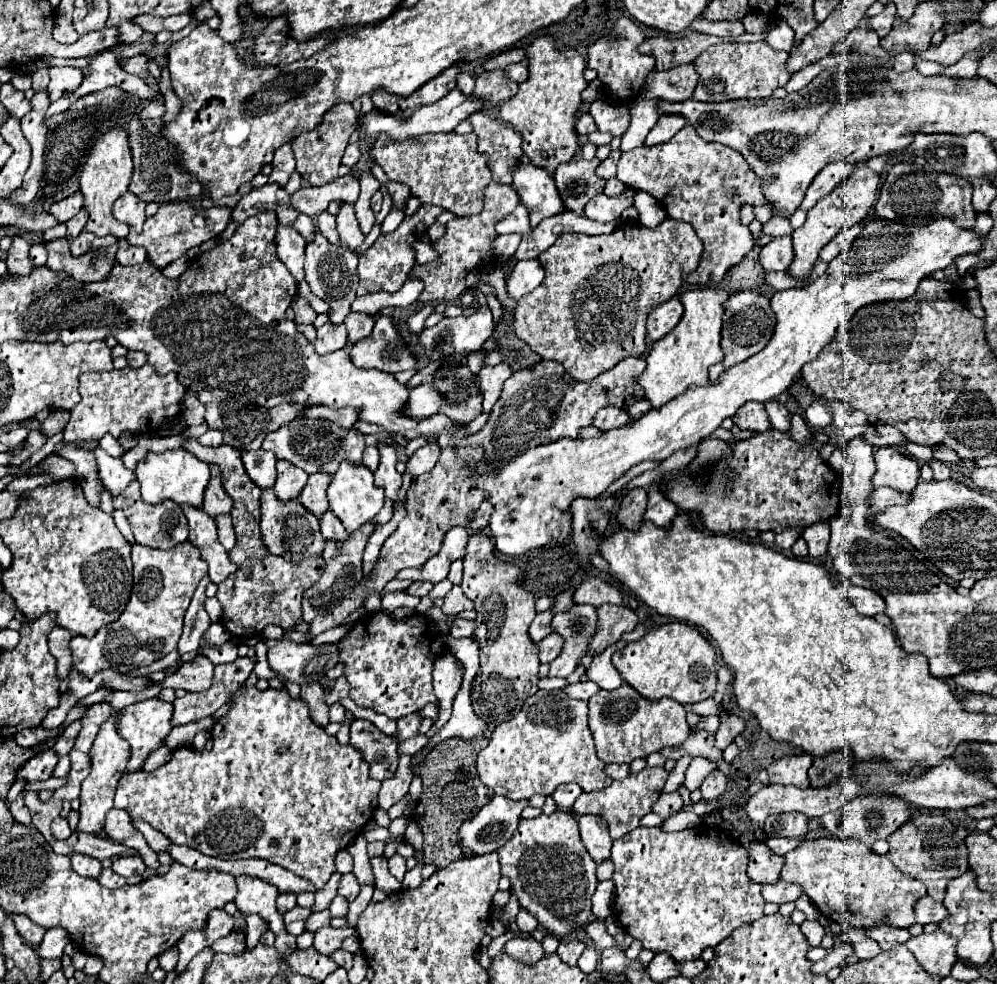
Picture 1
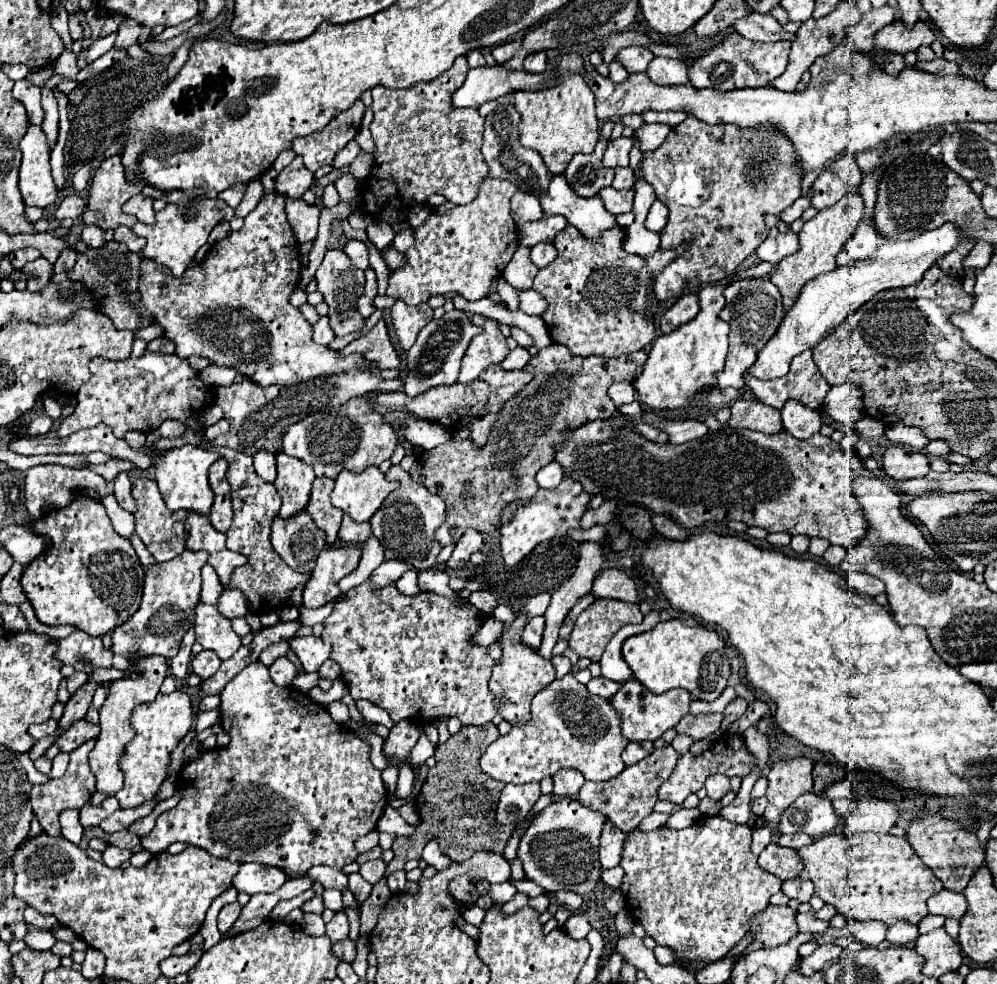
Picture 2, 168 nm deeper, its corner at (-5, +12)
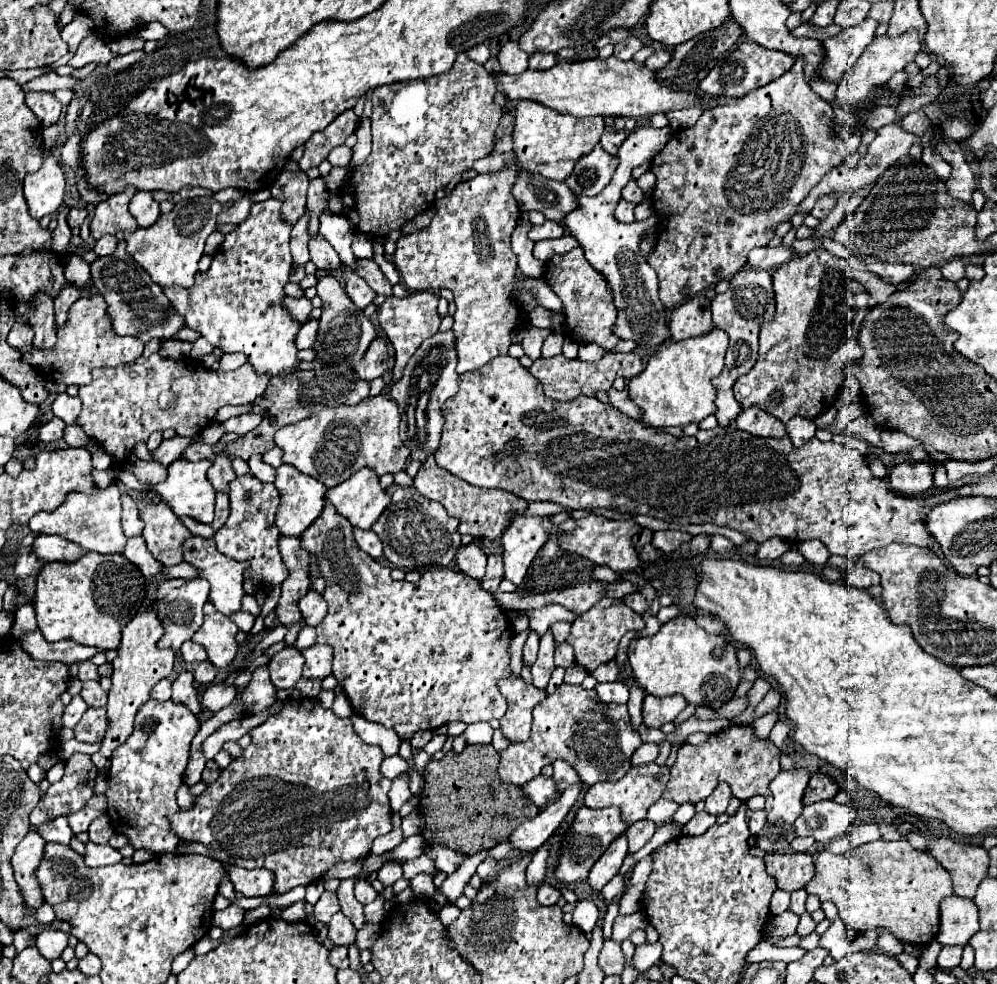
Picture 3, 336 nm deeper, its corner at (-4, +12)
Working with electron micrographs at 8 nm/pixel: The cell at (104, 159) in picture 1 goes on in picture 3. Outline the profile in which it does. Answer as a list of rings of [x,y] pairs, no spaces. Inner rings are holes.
[[[117,193],[95,207],[95,217],[91,221],[91,235],[95,239],[137,229],[137,221],[129,213],[129,201],[133,195],[135,193]]]

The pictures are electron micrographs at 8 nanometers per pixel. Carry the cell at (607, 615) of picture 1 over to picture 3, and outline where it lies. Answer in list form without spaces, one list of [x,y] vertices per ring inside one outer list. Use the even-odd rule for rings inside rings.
[[[601,599],[597,605],[593,605],[589,611],[585,611],[583,615],[579,615],[573,625],[571,625],[571,633],[567,637],[567,643],[573,645],[575,649],[575,663],[585,667],[587,673],[595,671],[601,663],[607,663],[611,659],[615,659],[617,655],[617,645],[621,641],[621,637],[627,631],[641,631],[645,627],[645,621],[641,615],[633,613],[633,609],[629,609],[623,599]]]

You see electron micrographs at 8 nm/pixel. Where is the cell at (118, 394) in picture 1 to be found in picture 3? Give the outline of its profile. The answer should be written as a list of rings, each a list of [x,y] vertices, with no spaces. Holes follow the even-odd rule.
[[[159,353],[139,357],[129,365],[93,369],[93,381],[79,387],[79,399],[83,401],[79,427],[103,447],[113,467],[125,465],[121,461],[129,459],[137,443],[147,443],[151,433],[173,429],[183,437],[199,435],[223,405],[245,405],[261,397],[269,379],[271,377],[257,375],[249,363],[235,371],[217,373],[197,359],[173,361]]]

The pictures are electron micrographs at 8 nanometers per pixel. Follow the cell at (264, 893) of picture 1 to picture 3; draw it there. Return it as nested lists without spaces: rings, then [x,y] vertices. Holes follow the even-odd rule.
[[[231,867],[229,879],[235,885],[235,891],[243,893],[245,897],[263,897],[269,895],[273,889],[273,873],[267,869],[243,869],[243,867]]]

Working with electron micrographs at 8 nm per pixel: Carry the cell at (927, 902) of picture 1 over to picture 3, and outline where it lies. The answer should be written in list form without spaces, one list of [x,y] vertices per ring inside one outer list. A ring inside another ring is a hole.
[[[951,895],[941,901],[941,925],[935,937],[941,945],[965,947],[977,931],[977,905],[971,899]]]

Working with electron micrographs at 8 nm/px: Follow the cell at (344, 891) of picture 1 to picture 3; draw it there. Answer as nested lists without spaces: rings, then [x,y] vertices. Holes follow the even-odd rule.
[[[361,879],[361,881],[355,881],[355,897],[357,897],[359,903],[367,905],[367,903],[371,903],[377,897],[377,891],[371,887],[369,881]]]

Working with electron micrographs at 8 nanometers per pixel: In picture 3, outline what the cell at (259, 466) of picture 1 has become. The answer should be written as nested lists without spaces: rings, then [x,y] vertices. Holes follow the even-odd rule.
[[[253,455],[249,459],[249,467],[251,467],[251,473],[259,479],[259,481],[265,481],[265,483],[273,483],[275,481],[275,469],[267,463],[261,461],[261,455]]]

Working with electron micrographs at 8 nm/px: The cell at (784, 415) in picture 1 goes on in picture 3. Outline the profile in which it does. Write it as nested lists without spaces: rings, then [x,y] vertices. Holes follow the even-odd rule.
[[[793,417],[785,427],[787,427],[787,435],[795,447],[805,445],[817,431],[815,423],[809,419],[803,419],[803,417]]]

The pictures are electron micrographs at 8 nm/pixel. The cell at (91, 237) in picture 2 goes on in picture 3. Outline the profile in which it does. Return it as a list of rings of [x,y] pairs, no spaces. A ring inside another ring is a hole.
[[[105,235],[103,239],[97,241],[97,245],[95,245],[93,251],[95,251],[99,257],[105,257],[105,255],[113,255],[115,247],[117,247],[117,239],[115,239],[115,235]]]

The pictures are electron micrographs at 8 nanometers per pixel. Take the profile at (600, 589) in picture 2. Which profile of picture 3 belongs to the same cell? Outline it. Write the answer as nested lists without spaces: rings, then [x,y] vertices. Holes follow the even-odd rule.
[[[637,591],[637,593],[631,593],[631,595],[627,595],[625,599],[625,605],[629,605],[635,613],[639,613],[639,615],[643,615],[647,609],[649,609],[649,603],[647,603],[647,599]]]

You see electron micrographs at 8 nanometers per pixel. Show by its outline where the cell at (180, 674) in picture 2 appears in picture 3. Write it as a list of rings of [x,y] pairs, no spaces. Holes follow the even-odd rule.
[[[183,671],[175,681],[173,681],[173,697],[177,703],[183,703],[185,707],[189,707],[199,719],[203,719],[203,705],[197,697],[197,691],[193,687],[193,673],[191,671]]]

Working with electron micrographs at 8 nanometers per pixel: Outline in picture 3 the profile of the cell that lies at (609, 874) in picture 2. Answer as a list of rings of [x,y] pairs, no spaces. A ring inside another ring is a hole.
[[[615,875],[605,887],[603,887],[603,891],[601,891],[601,895],[603,895],[603,901],[605,901],[605,905],[609,905],[615,897],[619,897],[621,893],[623,893],[623,875]]]

